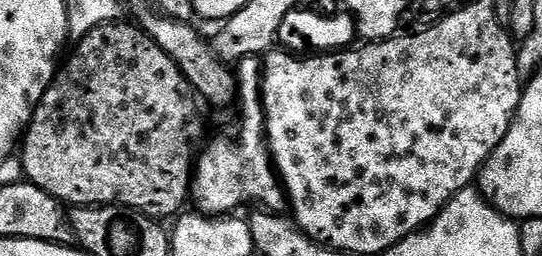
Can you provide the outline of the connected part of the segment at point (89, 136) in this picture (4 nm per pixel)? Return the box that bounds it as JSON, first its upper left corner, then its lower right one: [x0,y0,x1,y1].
[18,21,200,221]

